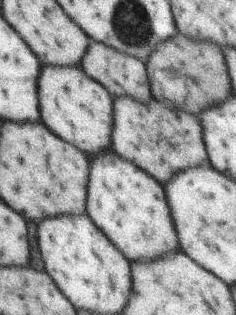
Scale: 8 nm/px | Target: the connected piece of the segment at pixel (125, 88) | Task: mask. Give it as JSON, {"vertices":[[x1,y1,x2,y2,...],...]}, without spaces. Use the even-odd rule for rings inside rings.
{"vertices":[[91,42,83,67,93,79,99,79,111,95,131,95,137,101,151,101,150,74,146,63,132,55,125,55,103,43]]}

